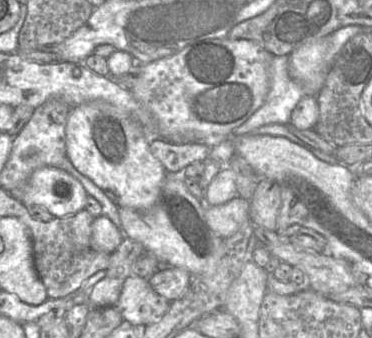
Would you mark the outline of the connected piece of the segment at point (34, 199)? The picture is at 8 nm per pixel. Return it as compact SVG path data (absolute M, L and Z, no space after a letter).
M47 166L37 169L30 176L16 198L27 207L42 206L58 218L85 208L87 196L76 178L60 168Z

